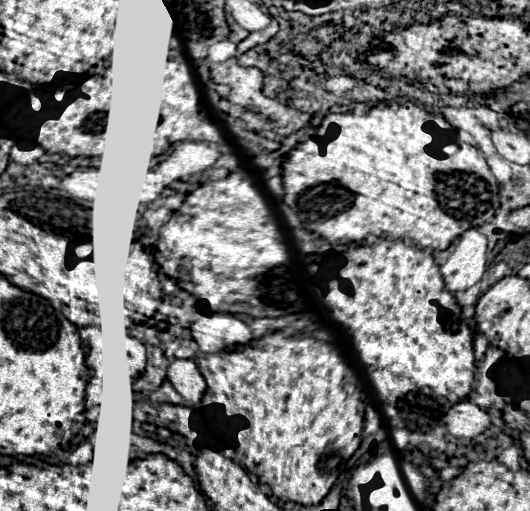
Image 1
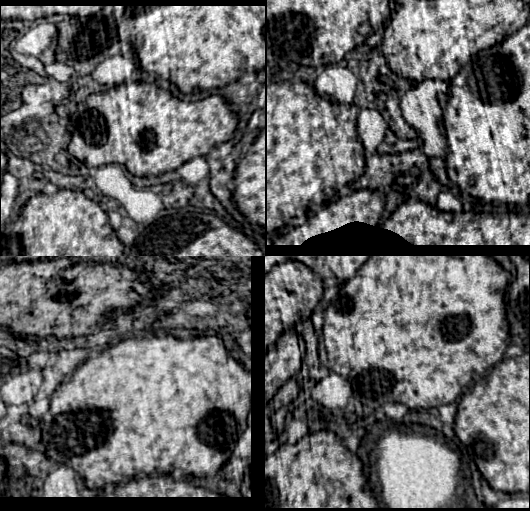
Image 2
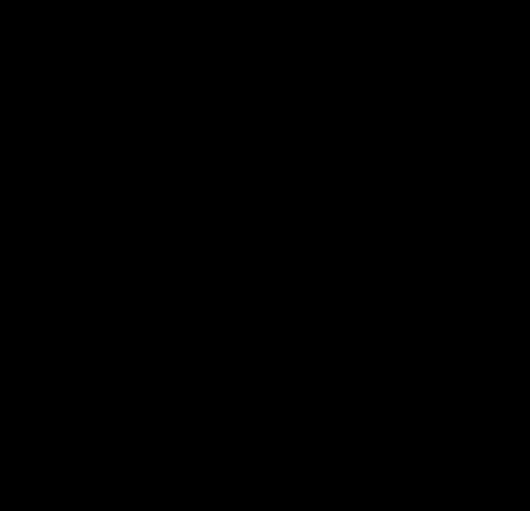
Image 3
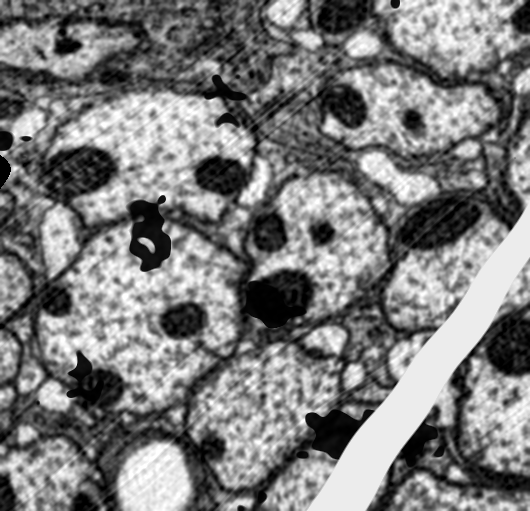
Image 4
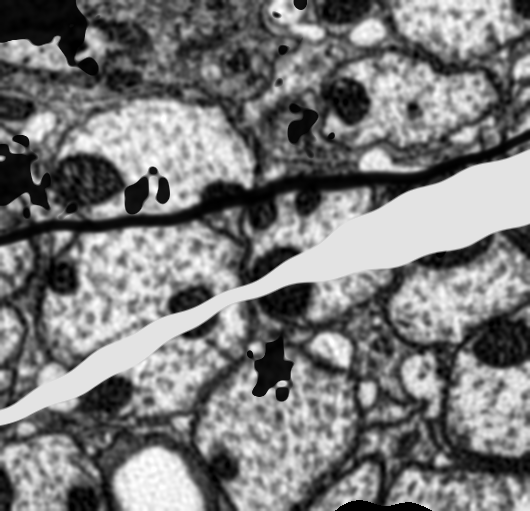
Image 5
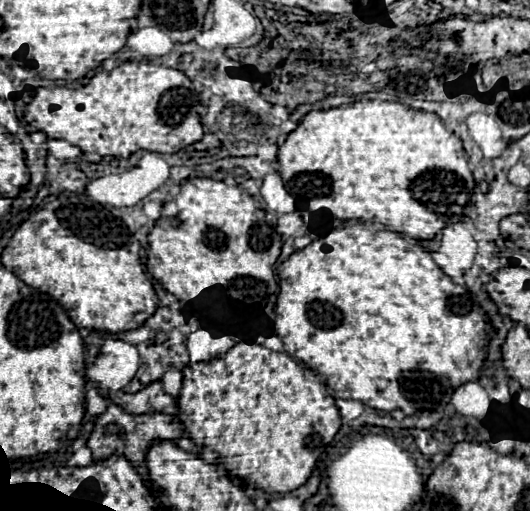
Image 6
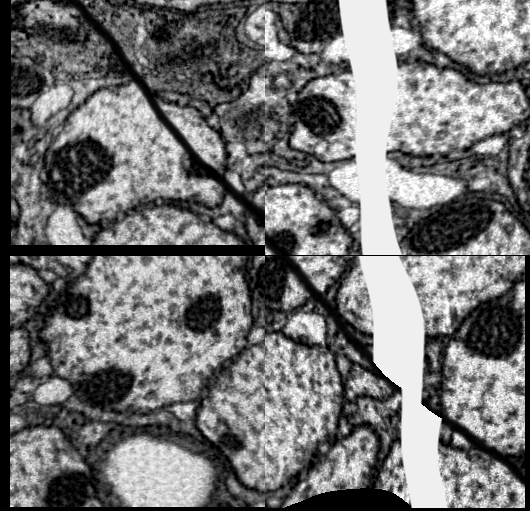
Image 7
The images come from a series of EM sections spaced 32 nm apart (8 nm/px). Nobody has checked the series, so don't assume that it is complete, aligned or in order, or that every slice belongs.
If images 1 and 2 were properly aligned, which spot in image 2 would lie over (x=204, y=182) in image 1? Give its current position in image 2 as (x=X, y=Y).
(x=97, y=203)

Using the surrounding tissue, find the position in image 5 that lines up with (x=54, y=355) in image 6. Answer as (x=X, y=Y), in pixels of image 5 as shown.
(x=478, y=368)

